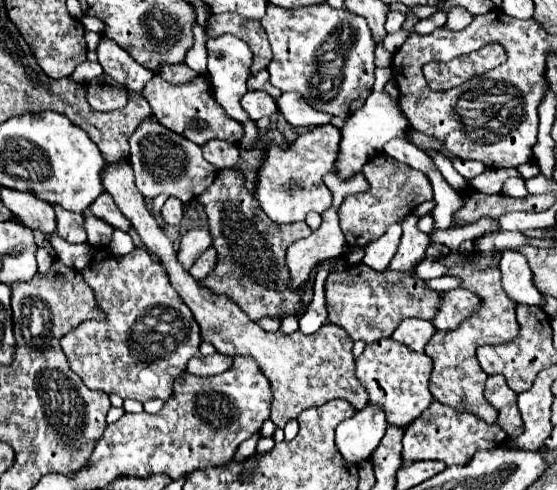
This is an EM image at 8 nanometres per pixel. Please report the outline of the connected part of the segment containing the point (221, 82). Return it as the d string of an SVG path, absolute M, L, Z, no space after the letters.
M221 35L221 37L209 37L207 41L207 51L209 51L209 63L207 63L207 71L211 77L211 89L213 89L213 97L215 101L225 109L225 113L233 119L237 119L239 123L243 123L245 127L245 137L241 147L251 147L257 141L259 129L255 127L255 123L249 119L249 115L243 111L241 107L241 95L247 91L247 77L249 77L249 65L253 59L253 53L249 49L247 43L243 43L241 39L233 37L233 35Z

